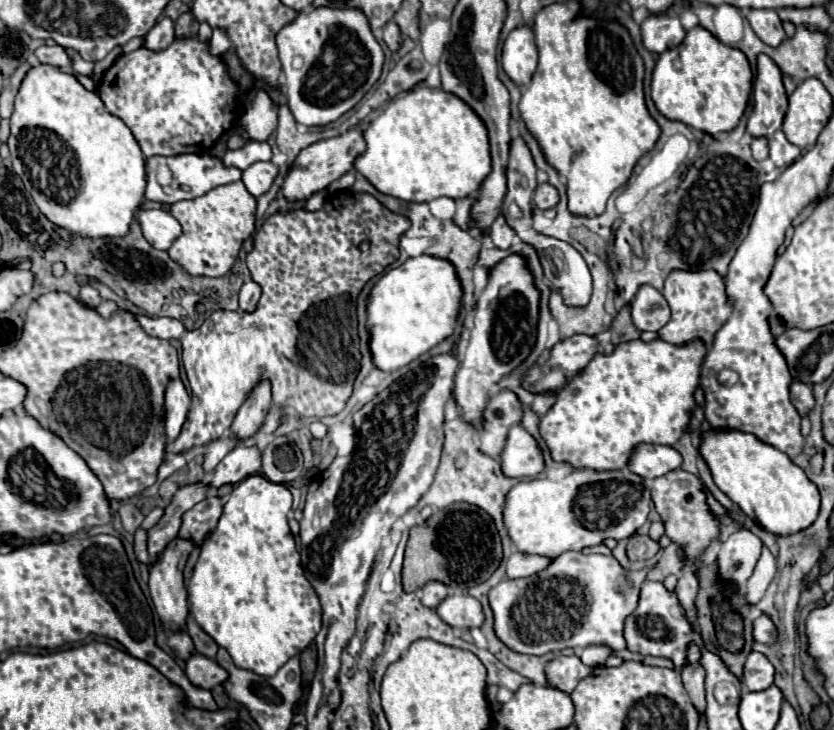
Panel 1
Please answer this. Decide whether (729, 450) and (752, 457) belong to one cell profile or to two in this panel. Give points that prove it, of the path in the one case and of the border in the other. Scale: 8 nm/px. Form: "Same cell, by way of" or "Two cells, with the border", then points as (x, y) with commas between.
Same cell, by way of (728, 451), (731, 461)

